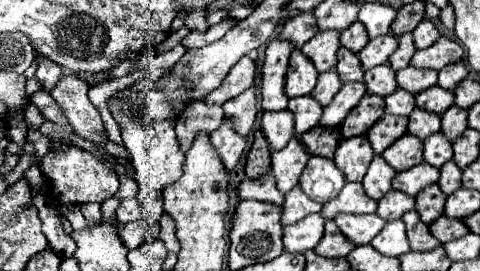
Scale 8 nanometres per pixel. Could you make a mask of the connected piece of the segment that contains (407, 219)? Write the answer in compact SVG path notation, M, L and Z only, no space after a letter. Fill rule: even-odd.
M415 210L407 212L401 220L405 224L409 246L411 246L413 252L429 252L429 250L439 246L439 242L433 236L429 236L429 228L425 224L421 224L421 220L419 220Z

